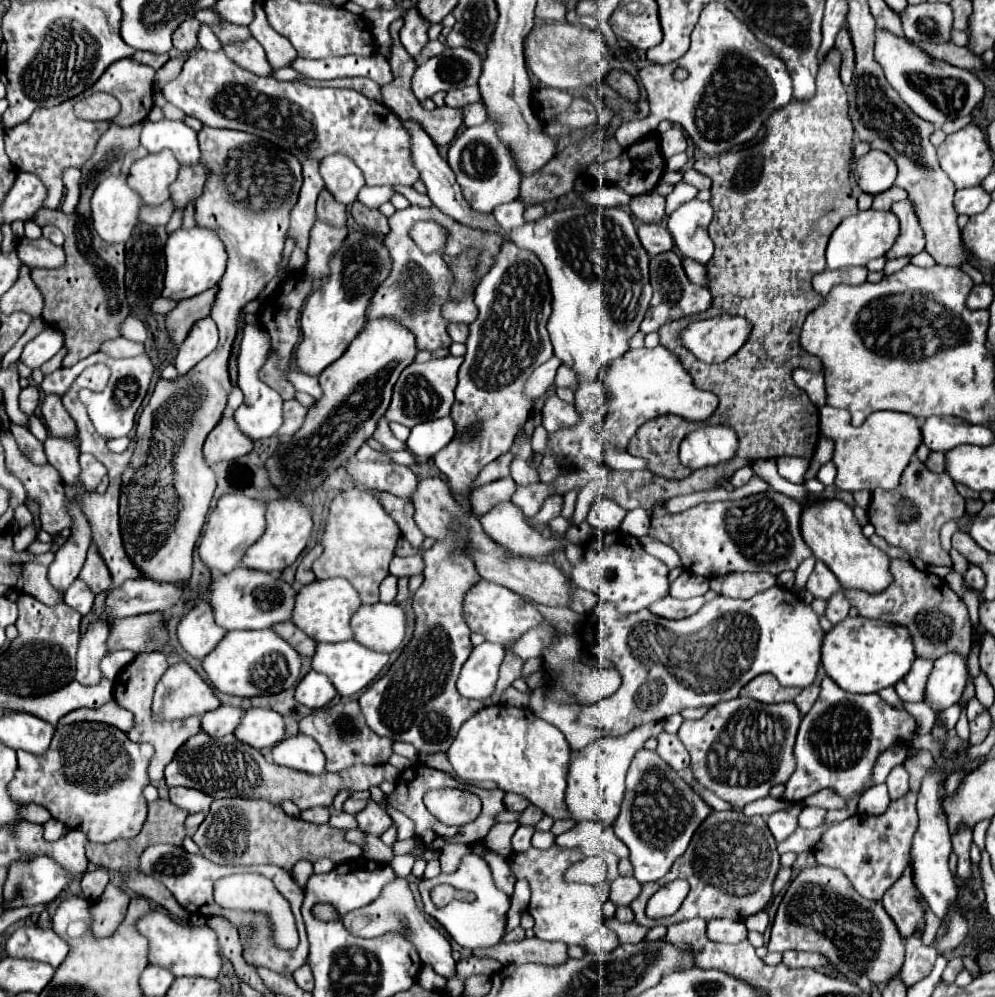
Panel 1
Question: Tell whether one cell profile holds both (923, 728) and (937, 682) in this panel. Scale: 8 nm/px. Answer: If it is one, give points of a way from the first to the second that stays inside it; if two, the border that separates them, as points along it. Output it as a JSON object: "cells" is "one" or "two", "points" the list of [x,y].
{"cells":"two","points":[[924,701],[928,703],[928,705],[930,705],[930,707],[932,708],[932,711],[934,711],[934,713],[938,715]]}

